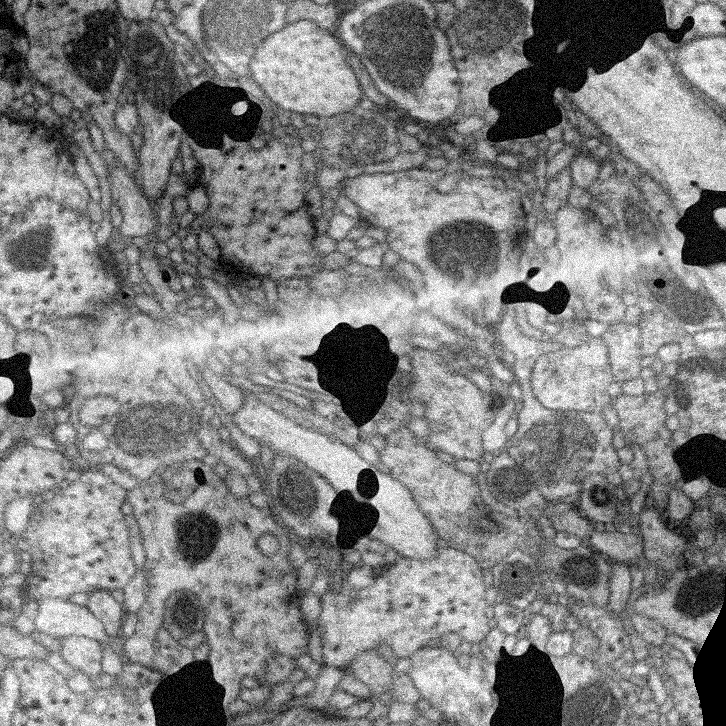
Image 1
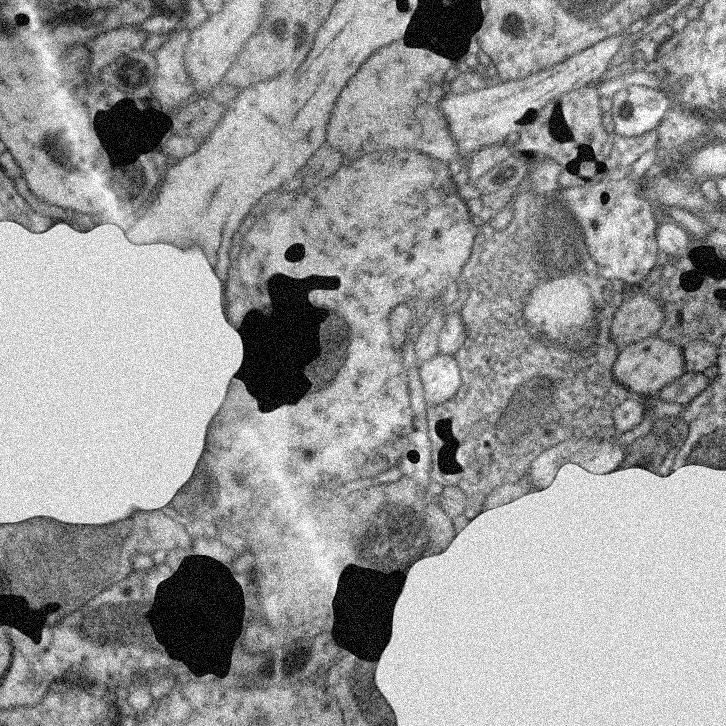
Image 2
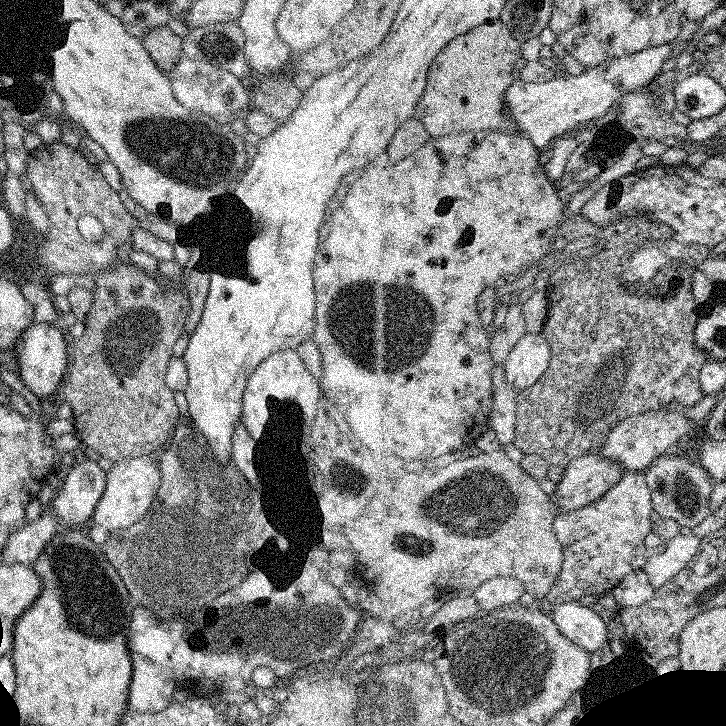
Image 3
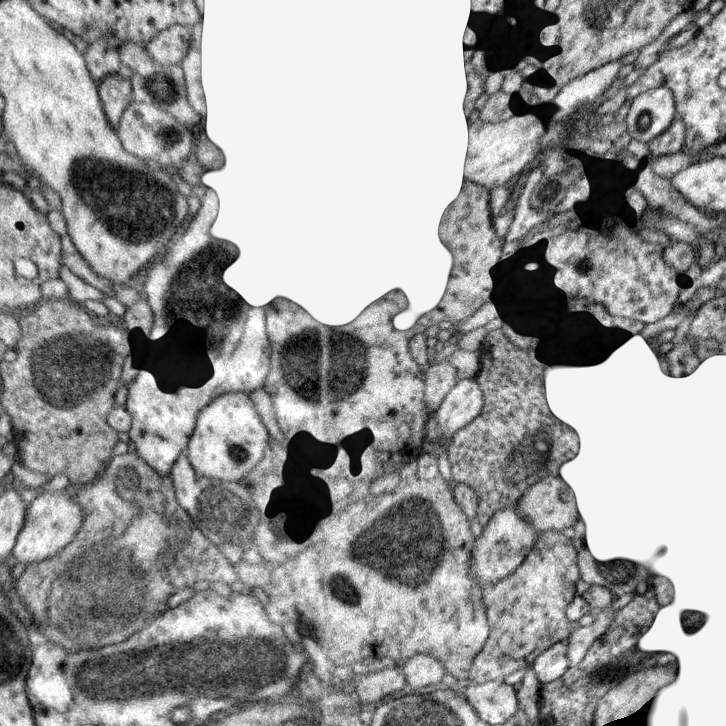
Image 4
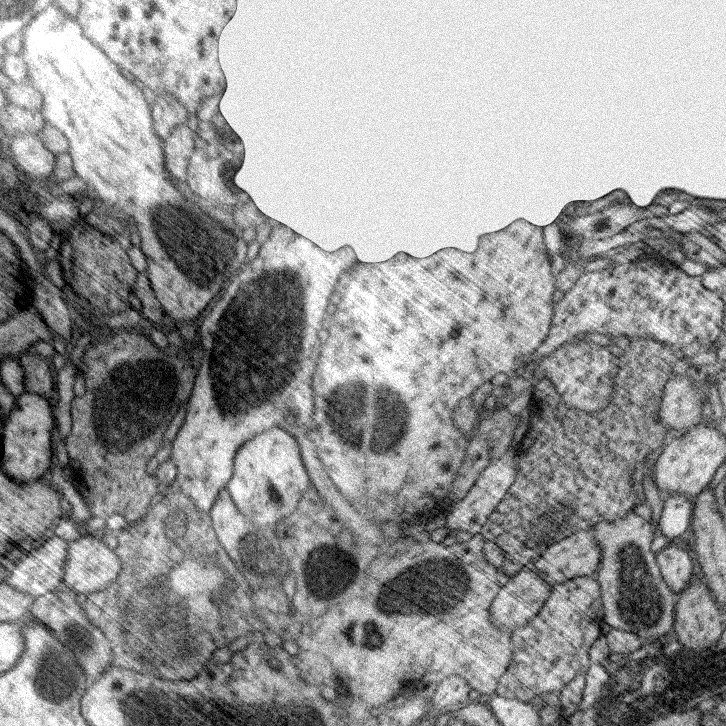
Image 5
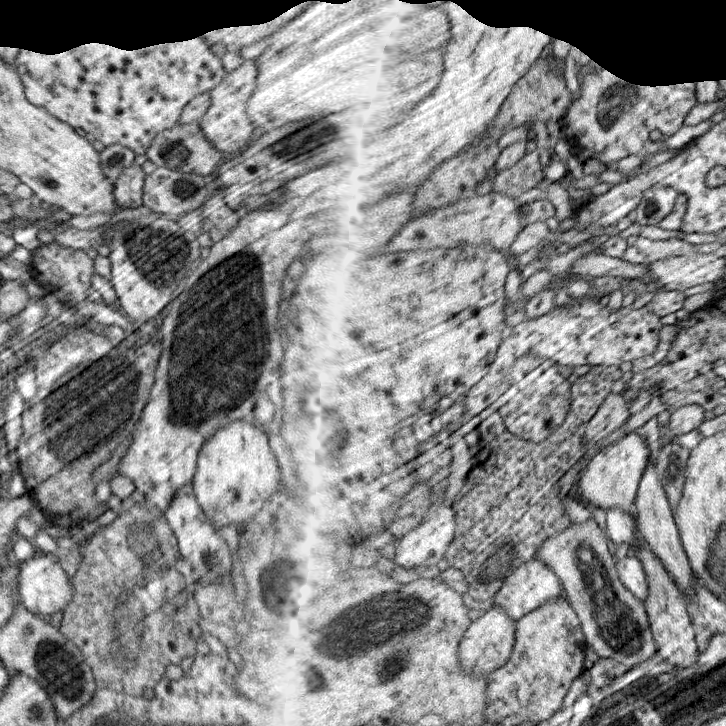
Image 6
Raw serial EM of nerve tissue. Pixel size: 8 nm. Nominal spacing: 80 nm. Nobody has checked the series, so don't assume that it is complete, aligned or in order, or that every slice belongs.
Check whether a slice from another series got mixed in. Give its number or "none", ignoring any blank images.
1

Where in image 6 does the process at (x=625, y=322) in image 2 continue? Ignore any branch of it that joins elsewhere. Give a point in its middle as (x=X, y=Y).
(x=611, y=415)

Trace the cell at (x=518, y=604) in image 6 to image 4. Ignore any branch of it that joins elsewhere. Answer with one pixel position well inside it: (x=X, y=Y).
(x=553, y=504)

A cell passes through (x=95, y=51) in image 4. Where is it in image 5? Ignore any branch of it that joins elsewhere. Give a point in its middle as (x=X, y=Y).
(x=168, y=113)

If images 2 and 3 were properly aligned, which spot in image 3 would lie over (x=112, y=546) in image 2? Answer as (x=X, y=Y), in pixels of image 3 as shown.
(x=228, y=548)

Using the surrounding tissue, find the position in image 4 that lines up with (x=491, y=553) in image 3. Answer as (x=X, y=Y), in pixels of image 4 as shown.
(x=425, y=618)

